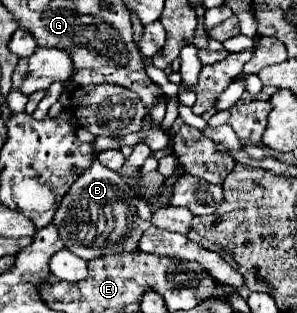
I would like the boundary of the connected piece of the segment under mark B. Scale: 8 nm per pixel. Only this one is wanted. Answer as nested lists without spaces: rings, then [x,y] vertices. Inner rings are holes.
[[[94,156],[92,166],[80,174],[68,194],[60,200],[52,222],[58,228],[66,250],[90,262],[92,258],[108,254],[138,252],[136,242],[140,242],[140,234],[144,234],[144,230],[152,224],[152,208],[136,194],[136,190],[132,190],[122,174],[108,170],[100,164],[98,156]]]

